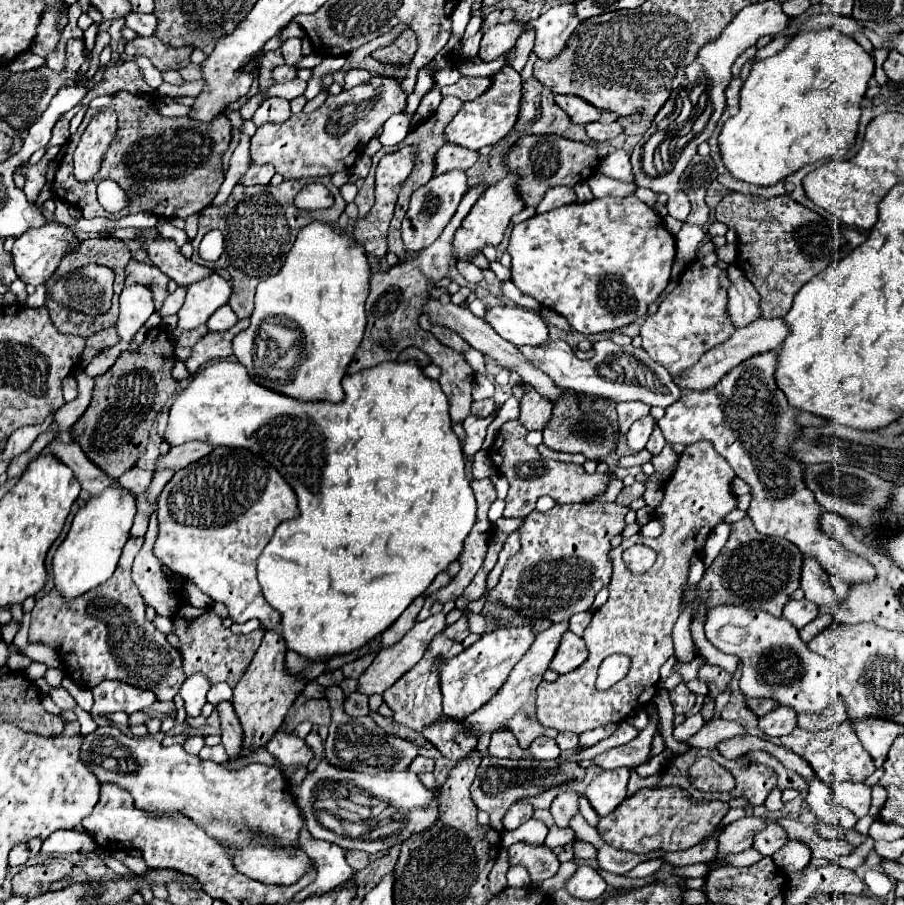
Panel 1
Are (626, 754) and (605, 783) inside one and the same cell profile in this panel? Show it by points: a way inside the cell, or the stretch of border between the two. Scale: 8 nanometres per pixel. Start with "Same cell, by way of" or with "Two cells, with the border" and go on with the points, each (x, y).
Two cells, with the border (604, 772), (612, 771), (613, 769), (618, 769), (619, 767), (629, 768)

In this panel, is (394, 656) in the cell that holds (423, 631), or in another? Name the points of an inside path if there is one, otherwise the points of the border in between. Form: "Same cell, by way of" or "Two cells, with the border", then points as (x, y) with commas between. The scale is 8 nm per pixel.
Same cell, by way of (407, 641)

